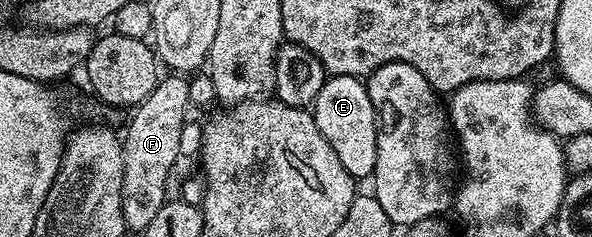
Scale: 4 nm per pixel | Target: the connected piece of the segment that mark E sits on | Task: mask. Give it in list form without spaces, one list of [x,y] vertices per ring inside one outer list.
[[[358,75],[327,77],[324,84],[321,85],[320,92],[315,97],[313,114],[317,121],[317,129],[321,129],[321,137],[325,137],[325,141],[329,141],[329,145],[333,145],[333,153],[337,153],[341,165],[345,165],[345,173],[349,173],[356,181],[370,180],[377,162],[378,125],[375,123],[374,107],[367,92],[366,82]]]

